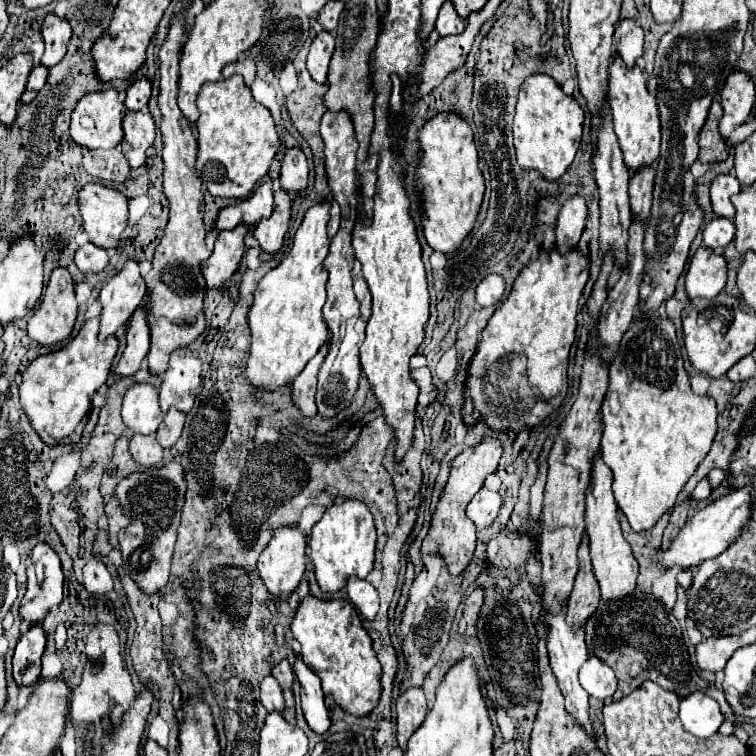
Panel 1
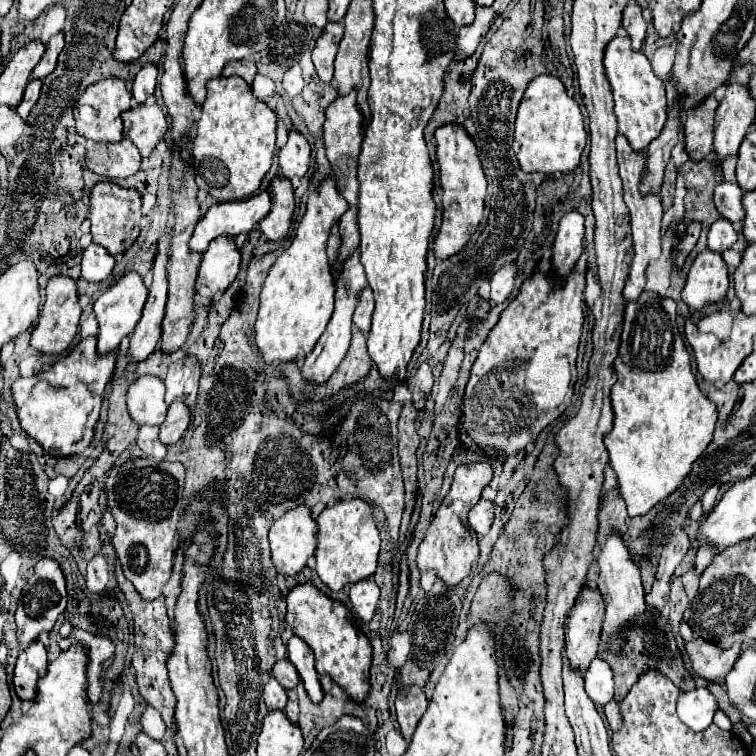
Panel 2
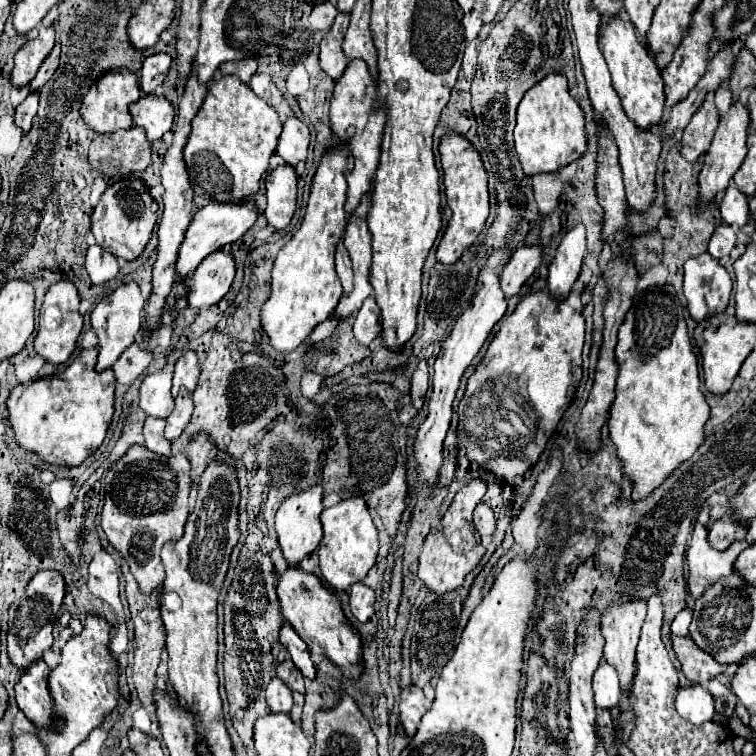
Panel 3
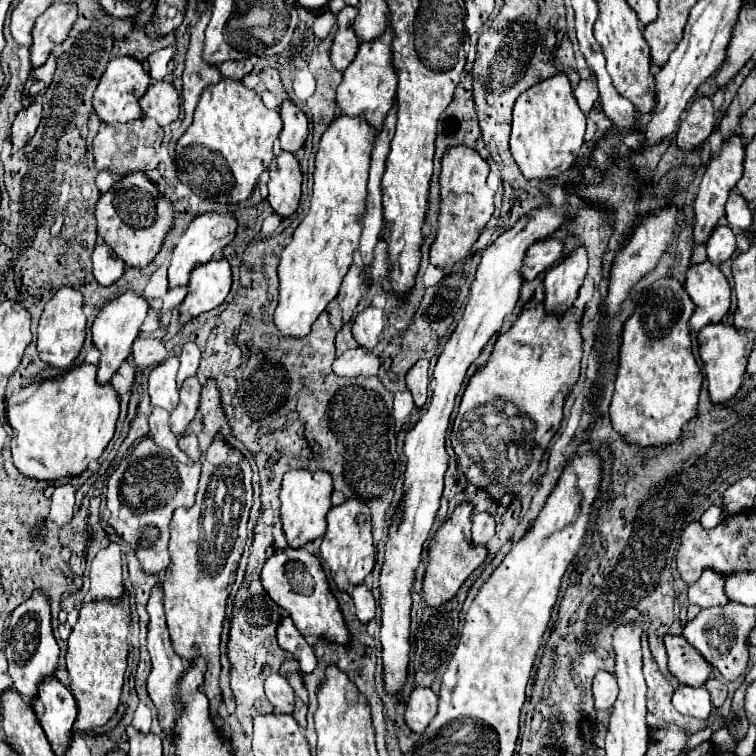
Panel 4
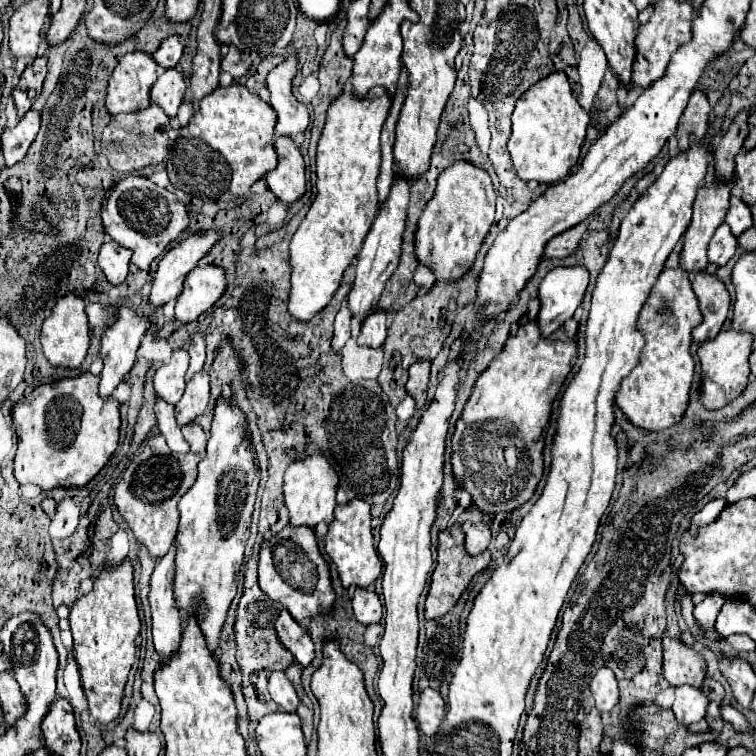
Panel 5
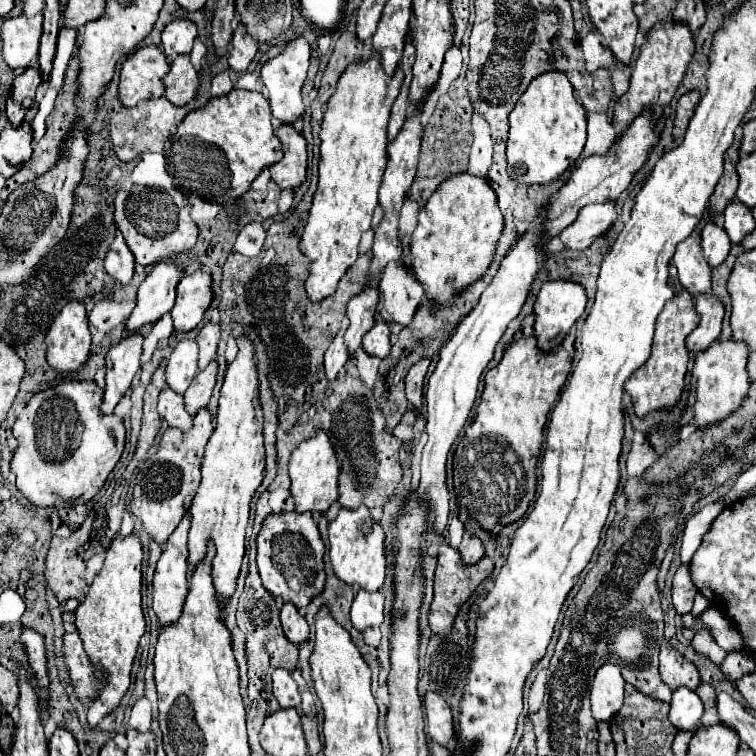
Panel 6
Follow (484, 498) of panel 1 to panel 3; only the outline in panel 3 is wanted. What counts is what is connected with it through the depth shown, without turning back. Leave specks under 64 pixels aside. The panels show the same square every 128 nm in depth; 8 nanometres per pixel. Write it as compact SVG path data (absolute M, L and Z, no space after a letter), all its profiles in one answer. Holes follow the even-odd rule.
M478 504L474 510L474 528L480 534L480 538L490 538L496 530L496 518L492 514L492 508L488 504Z

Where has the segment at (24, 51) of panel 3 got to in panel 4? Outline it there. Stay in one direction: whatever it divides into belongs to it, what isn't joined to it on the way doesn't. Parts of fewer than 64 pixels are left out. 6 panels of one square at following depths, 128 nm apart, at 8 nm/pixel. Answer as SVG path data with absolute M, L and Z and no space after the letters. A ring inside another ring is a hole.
M54 2L34 24L32 38L34 44L30 46L32 66L42 66L52 52L54 46L62 44L72 30L72 24L78 18L78 10L74 2Z

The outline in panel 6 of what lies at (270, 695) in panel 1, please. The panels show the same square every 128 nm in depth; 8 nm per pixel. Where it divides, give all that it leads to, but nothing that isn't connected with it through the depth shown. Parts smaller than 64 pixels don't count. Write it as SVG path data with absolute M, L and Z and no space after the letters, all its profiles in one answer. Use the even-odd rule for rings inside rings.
M276 668L272 680L274 680L274 696L278 704L282 708L298 708L300 692L298 692L298 684L292 680L292 674L284 668Z

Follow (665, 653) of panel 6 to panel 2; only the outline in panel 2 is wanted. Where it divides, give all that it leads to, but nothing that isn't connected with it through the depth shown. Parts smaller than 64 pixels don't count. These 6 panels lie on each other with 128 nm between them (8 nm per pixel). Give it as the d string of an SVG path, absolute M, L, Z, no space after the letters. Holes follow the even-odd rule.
M698 636L686 642L686 652L690 656L694 672L706 682L712 682L728 674L732 670L732 664L736 662L736 656L740 654L740 648L740 644L732 644L732 648L722 650L716 644L700 640Z

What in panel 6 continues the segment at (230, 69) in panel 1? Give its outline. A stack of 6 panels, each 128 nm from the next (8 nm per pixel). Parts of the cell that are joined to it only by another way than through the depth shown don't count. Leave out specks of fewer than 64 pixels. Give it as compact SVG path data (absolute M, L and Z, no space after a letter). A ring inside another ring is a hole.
M240 24L232 36L232 52L228 58L230 68L236 72L244 72L252 62L252 58L256 56L256 50L258 50L256 40L252 40L252 36L244 32L244 24Z

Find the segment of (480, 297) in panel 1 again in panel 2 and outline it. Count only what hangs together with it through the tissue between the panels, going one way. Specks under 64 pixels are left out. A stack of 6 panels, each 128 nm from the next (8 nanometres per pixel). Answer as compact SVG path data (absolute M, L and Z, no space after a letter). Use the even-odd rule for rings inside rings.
M506 264L502 266L490 280L490 300L492 304L502 304L504 300L508 300L508 296L512 294L514 290L514 280L516 280L516 272L518 272L518 266L516 264Z

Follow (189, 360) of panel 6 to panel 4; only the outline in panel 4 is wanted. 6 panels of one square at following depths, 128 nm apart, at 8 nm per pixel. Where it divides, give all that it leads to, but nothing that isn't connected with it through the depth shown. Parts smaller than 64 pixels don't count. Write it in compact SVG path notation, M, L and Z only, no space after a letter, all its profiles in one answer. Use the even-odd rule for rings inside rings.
M170 356L160 366L156 366L150 372L148 378L148 392L152 406L164 408L172 412L178 404L178 386L176 386L176 372L180 368L180 360L176 356Z

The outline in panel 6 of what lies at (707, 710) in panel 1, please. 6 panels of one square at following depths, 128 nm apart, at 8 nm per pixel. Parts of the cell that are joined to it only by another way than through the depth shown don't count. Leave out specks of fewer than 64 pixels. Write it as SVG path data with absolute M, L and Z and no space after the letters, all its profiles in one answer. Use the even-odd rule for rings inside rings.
M688 688L674 690L668 718L678 730L690 730L698 726L702 712L704 712L704 706L702 706L702 700L696 696L696 692Z

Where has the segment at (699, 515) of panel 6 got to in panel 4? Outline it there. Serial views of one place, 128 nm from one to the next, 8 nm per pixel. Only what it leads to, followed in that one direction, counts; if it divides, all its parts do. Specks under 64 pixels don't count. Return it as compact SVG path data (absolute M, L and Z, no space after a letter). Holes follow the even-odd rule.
M710 506L710 508L708 508L704 514L702 514L700 523L704 528L711 529L716 527L722 518L724 518L722 508L720 508L720 506Z

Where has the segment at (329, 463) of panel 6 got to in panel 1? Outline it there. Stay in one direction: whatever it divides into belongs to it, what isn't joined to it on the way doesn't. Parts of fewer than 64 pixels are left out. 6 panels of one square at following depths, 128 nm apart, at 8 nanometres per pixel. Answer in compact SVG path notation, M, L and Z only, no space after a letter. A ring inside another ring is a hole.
M294 526L278 528L258 558L258 572L274 594L292 594L304 576L308 538Z

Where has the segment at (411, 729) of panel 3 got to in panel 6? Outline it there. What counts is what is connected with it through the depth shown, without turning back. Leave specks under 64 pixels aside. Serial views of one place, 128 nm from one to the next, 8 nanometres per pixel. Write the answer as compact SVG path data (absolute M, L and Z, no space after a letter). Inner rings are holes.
M426 692L424 708L426 708L426 732L428 732L428 736L442 746L450 746L456 740L454 718L452 718L450 706L438 694Z

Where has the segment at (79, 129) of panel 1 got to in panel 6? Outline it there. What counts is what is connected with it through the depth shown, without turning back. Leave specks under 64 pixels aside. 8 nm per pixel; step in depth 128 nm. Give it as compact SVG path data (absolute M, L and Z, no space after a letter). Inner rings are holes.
M142 46L138 48L124 64L120 70L120 100L124 106L136 106L140 100L148 98L160 98L164 94L164 82L162 78L168 74L168 60L160 52L160 46Z

